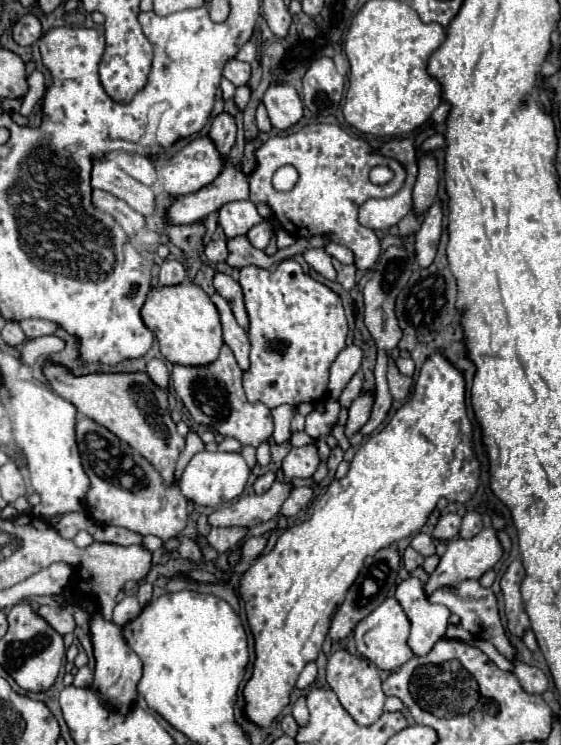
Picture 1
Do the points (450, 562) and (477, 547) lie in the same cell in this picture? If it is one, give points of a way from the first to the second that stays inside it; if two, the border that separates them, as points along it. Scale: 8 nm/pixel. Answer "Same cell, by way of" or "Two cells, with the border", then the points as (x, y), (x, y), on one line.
Same cell, by way of (452, 554), (477, 554)

